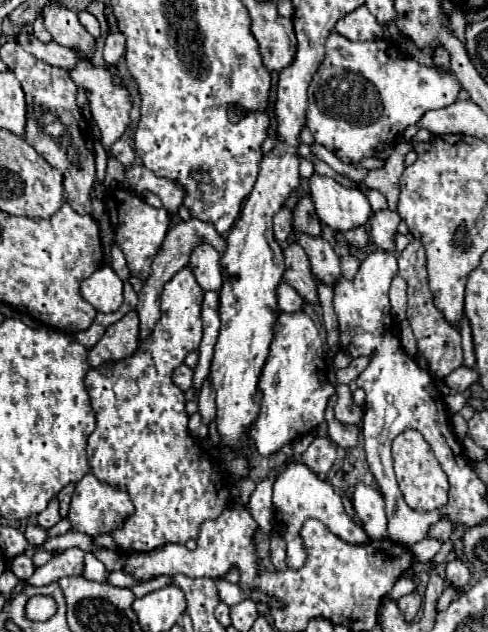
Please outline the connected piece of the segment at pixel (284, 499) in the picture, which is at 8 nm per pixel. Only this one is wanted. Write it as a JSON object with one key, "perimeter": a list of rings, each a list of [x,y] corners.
{"perimeter":[[[295,461],[285,467],[283,473],[277,475],[273,485],[273,509],[275,509],[275,531],[285,539],[287,543],[287,567],[289,569],[301,569],[307,559],[307,551],[303,545],[303,539],[299,535],[303,523],[307,519],[319,519],[323,521],[337,537],[341,537],[345,543],[353,545],[365,545],[369,543],[367,533],[345,513],[341,497],[333,491],[333,487],[327,481],[321,481],[307,465]]]}

